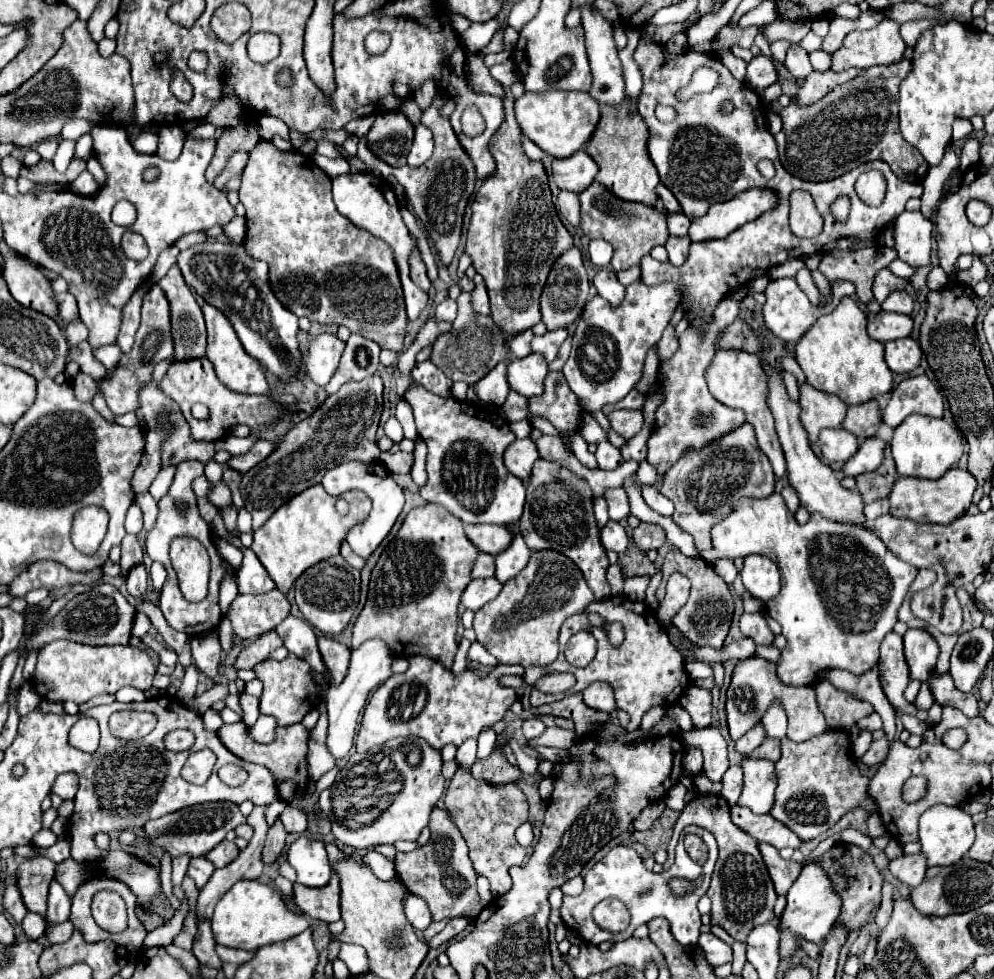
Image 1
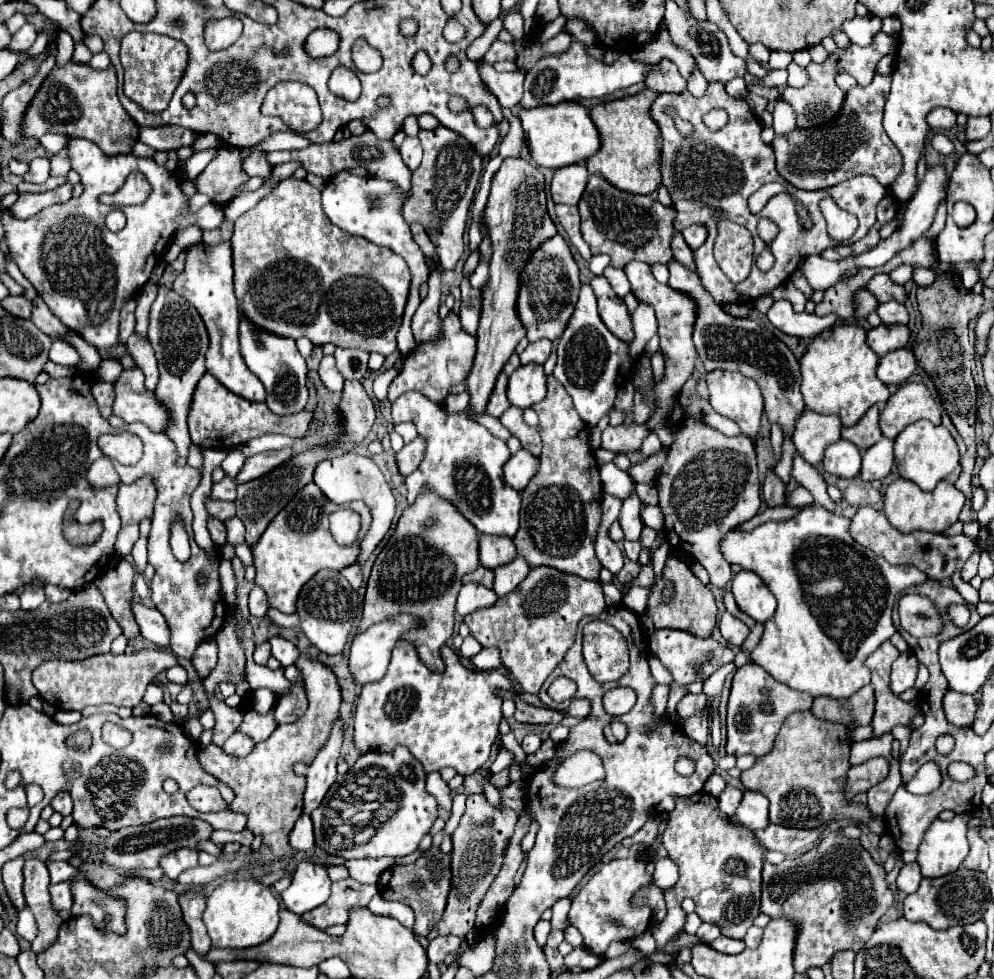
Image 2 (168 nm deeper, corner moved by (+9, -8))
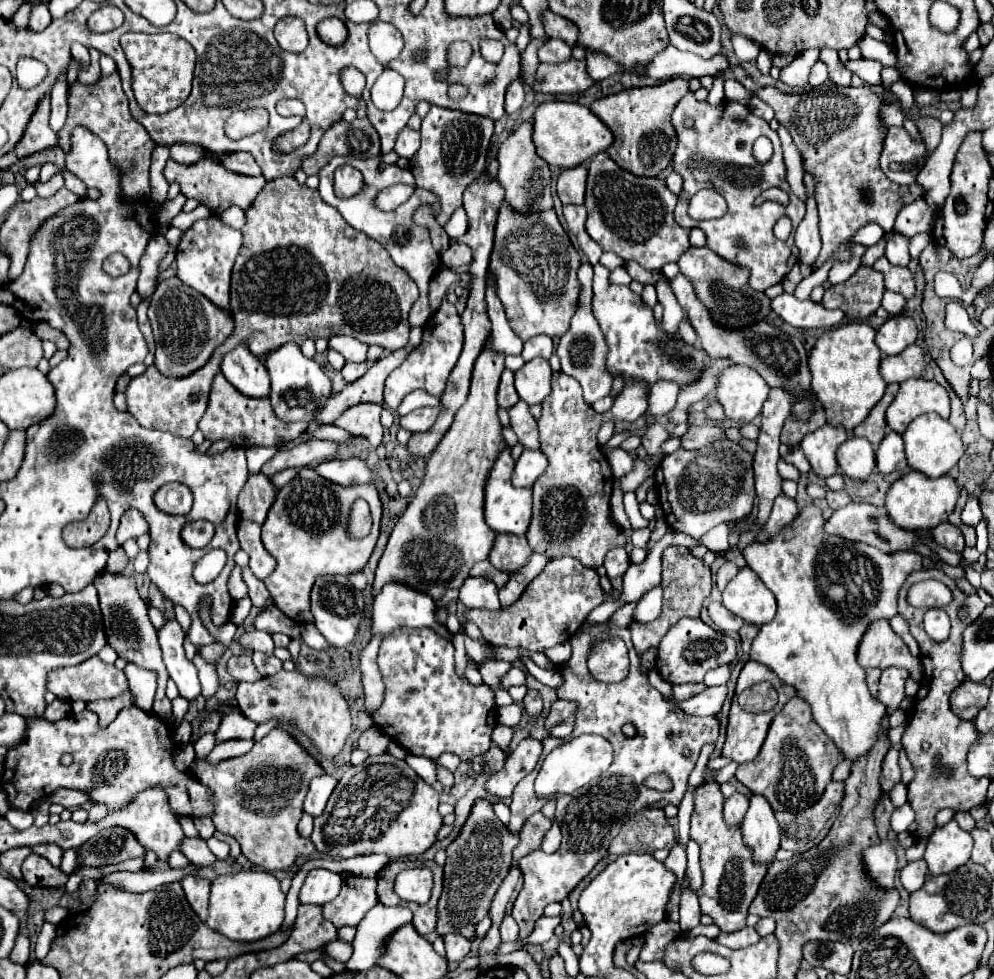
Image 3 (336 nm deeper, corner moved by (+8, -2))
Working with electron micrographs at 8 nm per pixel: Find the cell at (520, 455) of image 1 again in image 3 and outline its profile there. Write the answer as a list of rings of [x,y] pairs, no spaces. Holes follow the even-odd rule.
[[[524,448],[522,456],[516,462],[516,468],[512,474],[512,484],[516,488],[532,488],[536,478],[544,474],[546,466],[548,466],[548,460],[540,450],[526,450]]]

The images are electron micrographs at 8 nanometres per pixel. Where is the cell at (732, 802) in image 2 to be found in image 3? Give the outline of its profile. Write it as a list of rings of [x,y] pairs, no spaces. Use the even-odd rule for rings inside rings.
[[[734,794],[730,796],[726,802],[724,802],[724,820],[730,828],[740,828],[742,824],[742,818],[748,810],[748,798],[742,796],[742,794]]]

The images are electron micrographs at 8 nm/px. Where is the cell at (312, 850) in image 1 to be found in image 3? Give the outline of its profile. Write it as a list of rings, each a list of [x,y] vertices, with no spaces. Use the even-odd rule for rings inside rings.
[[[324,868],[310,870],[306,876],[306,882],[300,890],[300,902],[302,904],[326,904],[334,900],[342,888],[342,876]]]

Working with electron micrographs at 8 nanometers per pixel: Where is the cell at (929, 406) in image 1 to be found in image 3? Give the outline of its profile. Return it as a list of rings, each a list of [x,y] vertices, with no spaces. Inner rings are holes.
[[[906,380],[900,384],[900,390],[886,412],[888,426],[904,434],[906,426],[928,412],[940,414],[944,420],[950,416],[950,398],[944,386],[936,380]]]

